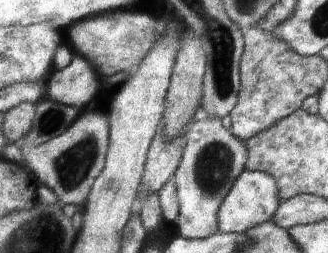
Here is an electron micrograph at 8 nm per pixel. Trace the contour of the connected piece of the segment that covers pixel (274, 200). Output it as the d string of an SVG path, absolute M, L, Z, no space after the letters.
M245 170L219 210L219 230L222 233L245 233L246 230L271 221L278 212L281 200L276 180L270 174Z

